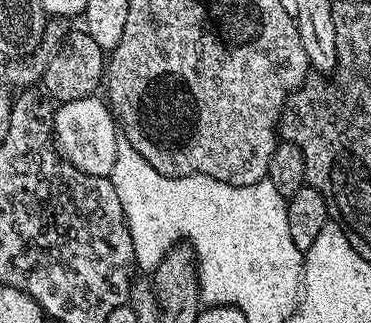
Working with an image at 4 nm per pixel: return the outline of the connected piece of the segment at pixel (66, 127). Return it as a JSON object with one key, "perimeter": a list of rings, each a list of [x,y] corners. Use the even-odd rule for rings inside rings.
{"perimeter":[[[92,96],[81,100],[69,100],[54,108],[56,110],[53,110],[53,142],[62,161],[72,162],[77,169],[89,176],[108,177],[113,172],[113,164],[117,160],[121,145],[117,123],[108,103],[102,97]]]}

